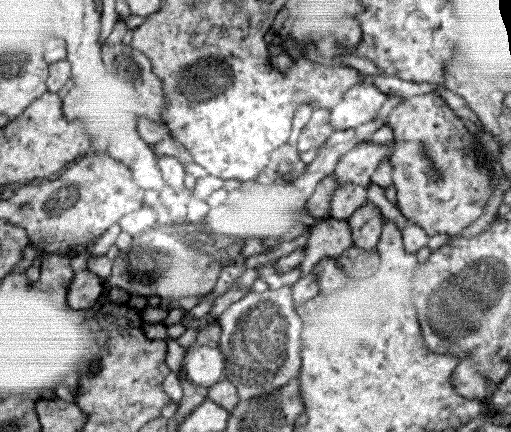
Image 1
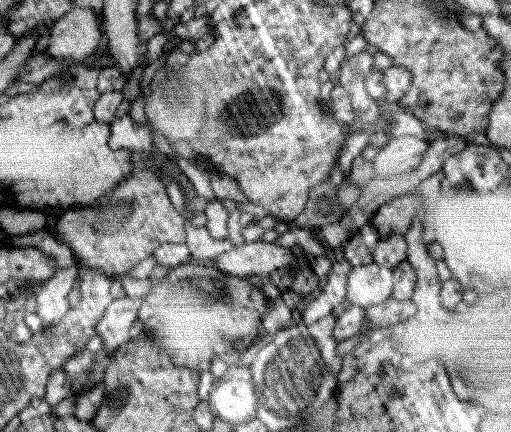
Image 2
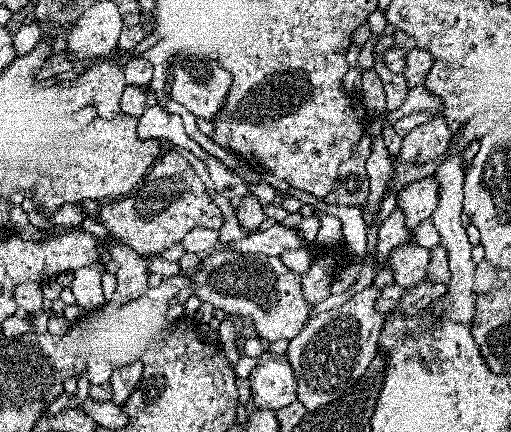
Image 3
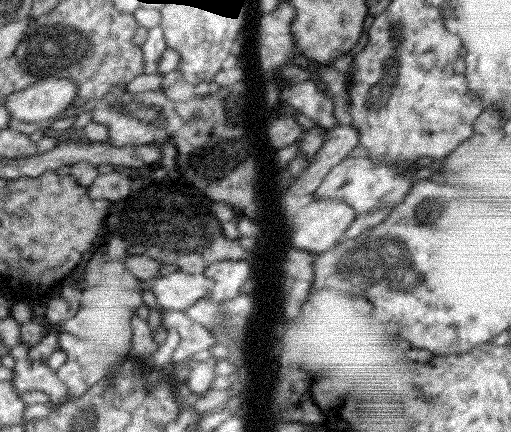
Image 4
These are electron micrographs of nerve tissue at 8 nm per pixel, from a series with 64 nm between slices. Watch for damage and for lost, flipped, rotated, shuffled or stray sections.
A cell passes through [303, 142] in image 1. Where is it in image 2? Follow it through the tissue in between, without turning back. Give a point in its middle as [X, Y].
[362, 172]

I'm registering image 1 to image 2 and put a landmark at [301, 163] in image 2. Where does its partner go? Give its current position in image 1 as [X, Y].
[253, 125]

